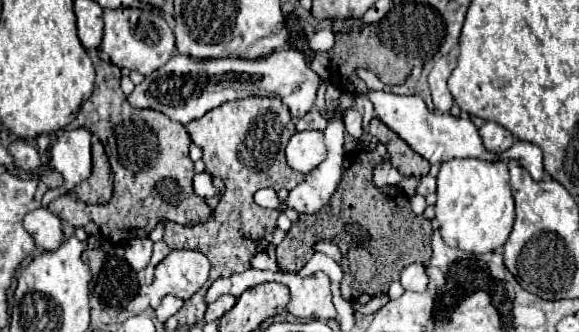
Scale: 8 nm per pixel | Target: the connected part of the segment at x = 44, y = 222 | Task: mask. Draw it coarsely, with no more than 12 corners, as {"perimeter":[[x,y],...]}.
{"perimeter":[[48,208],[28,212],[24,228],[38,250],[64,238],[60,218]]}

